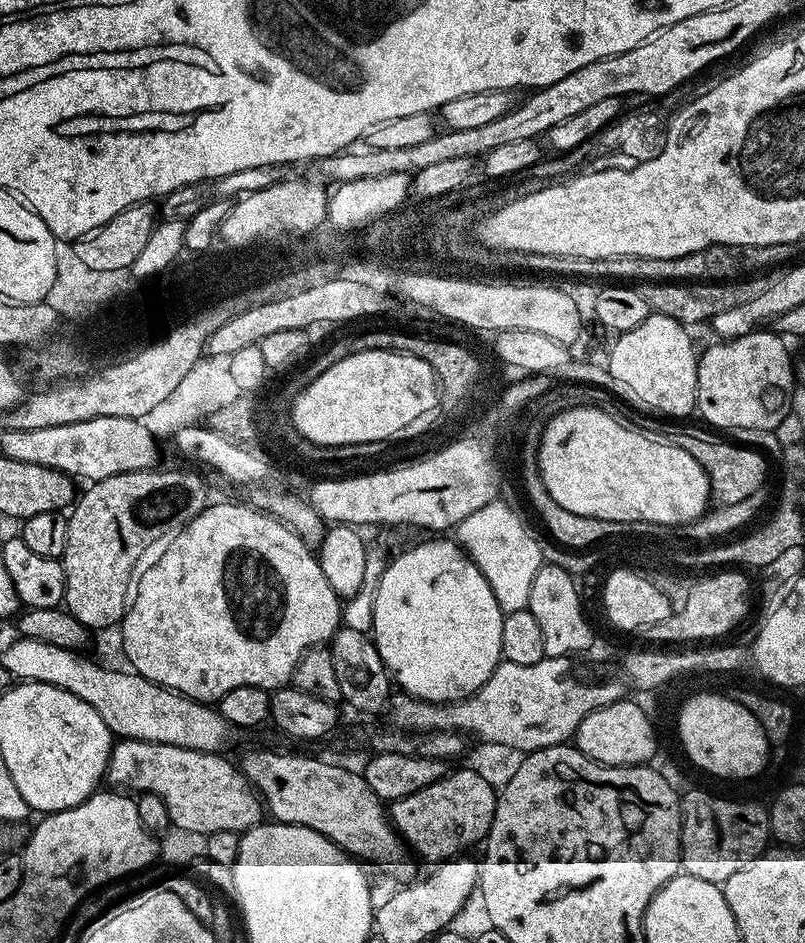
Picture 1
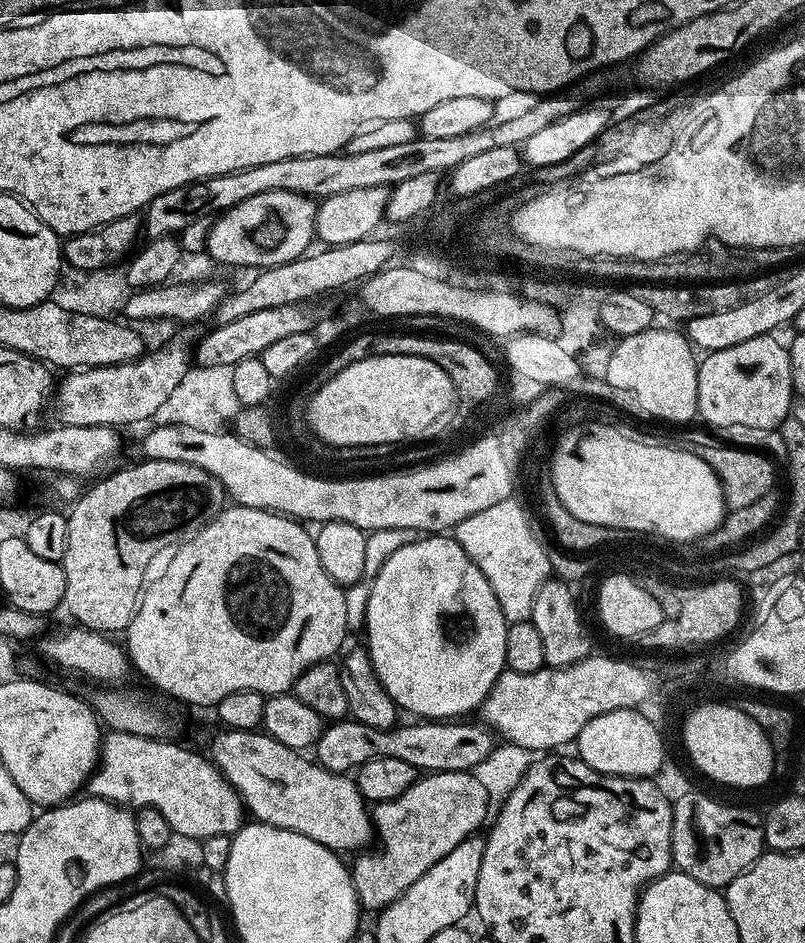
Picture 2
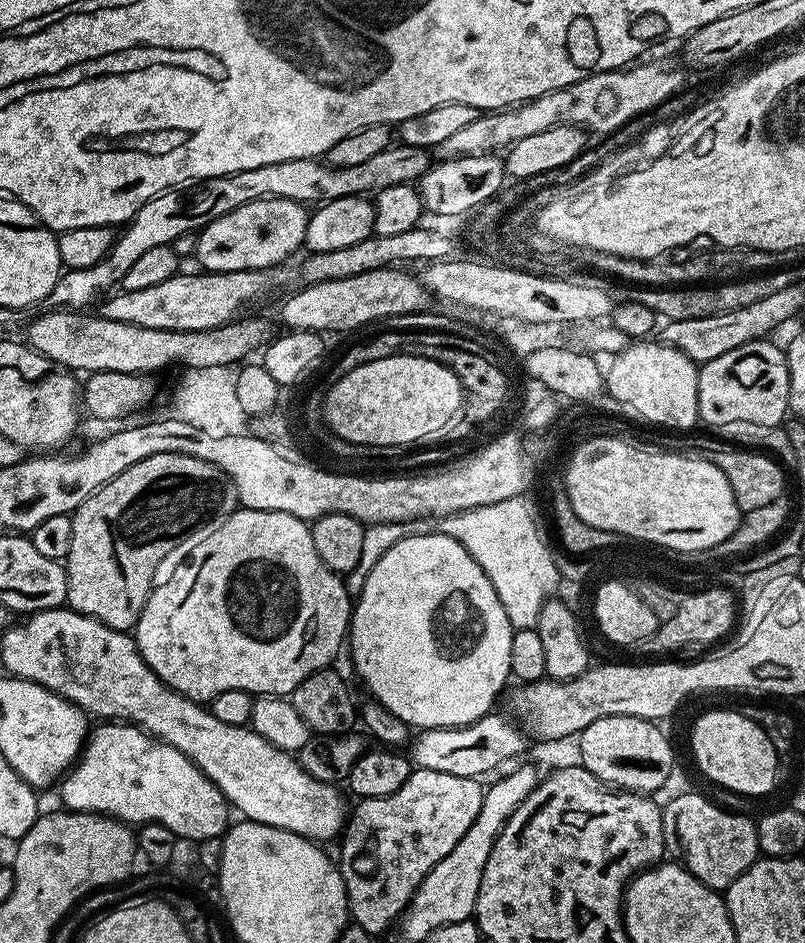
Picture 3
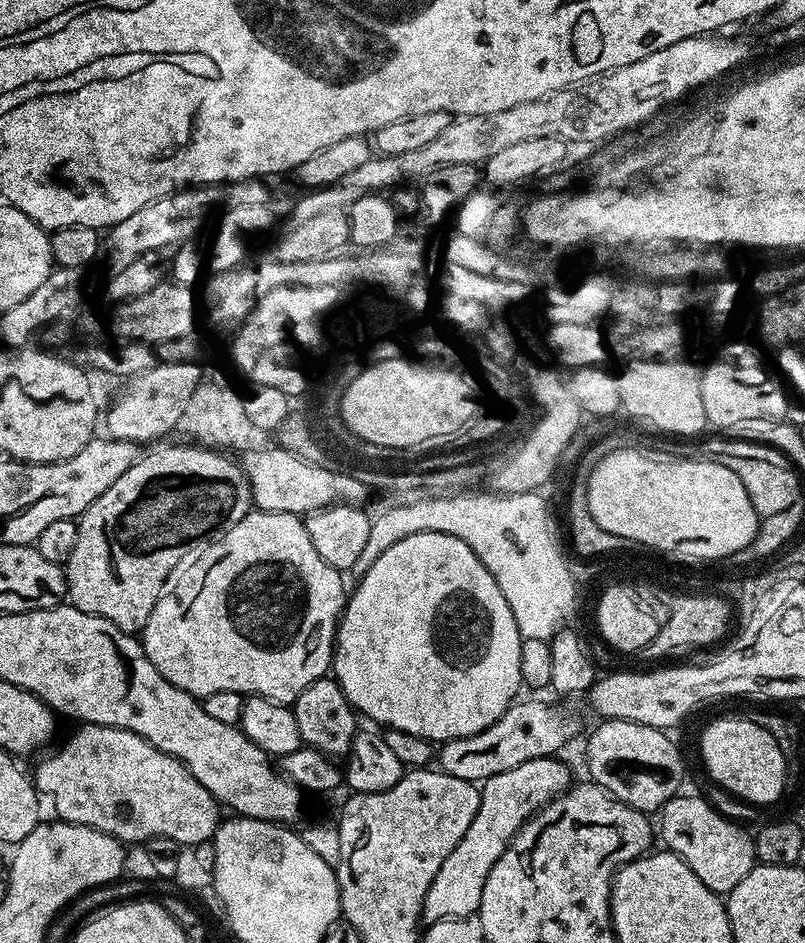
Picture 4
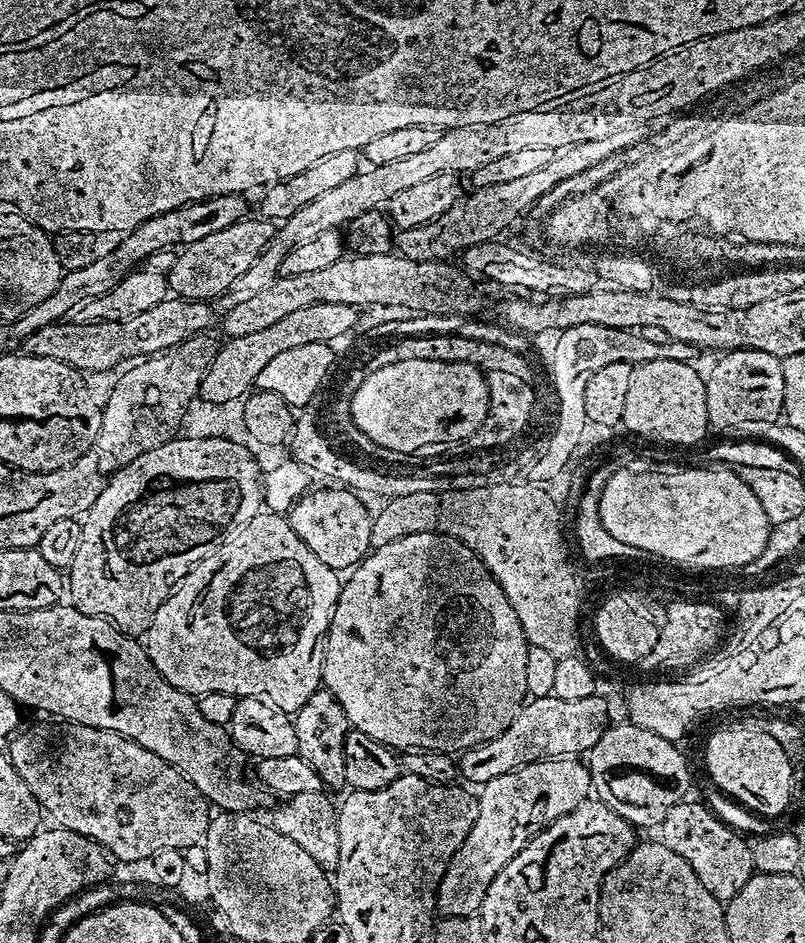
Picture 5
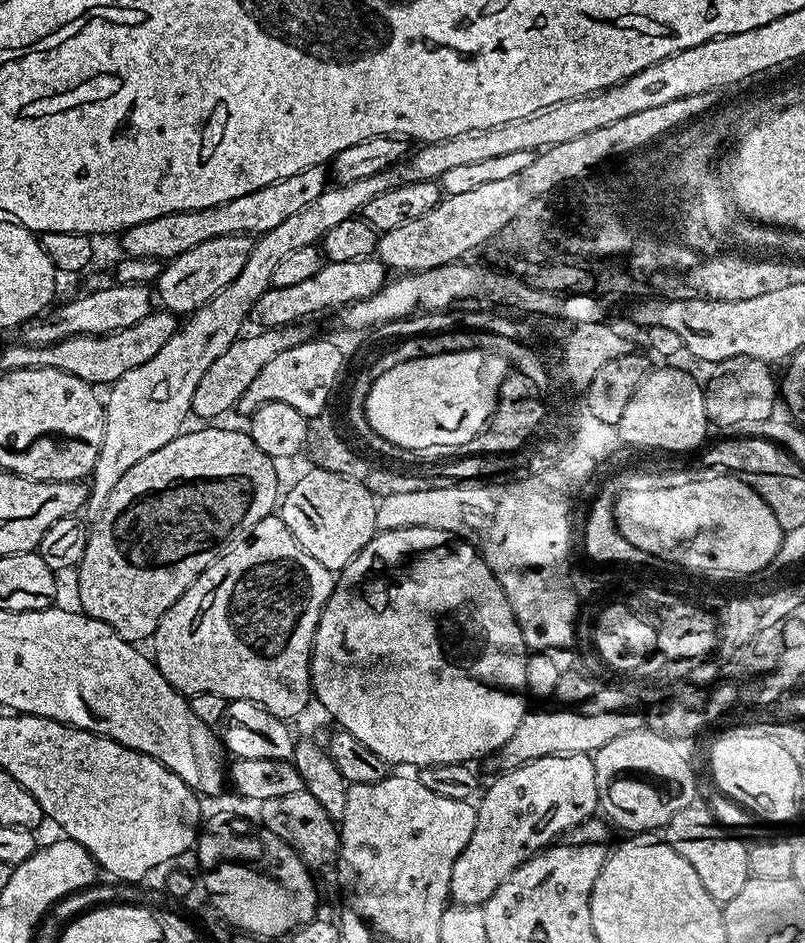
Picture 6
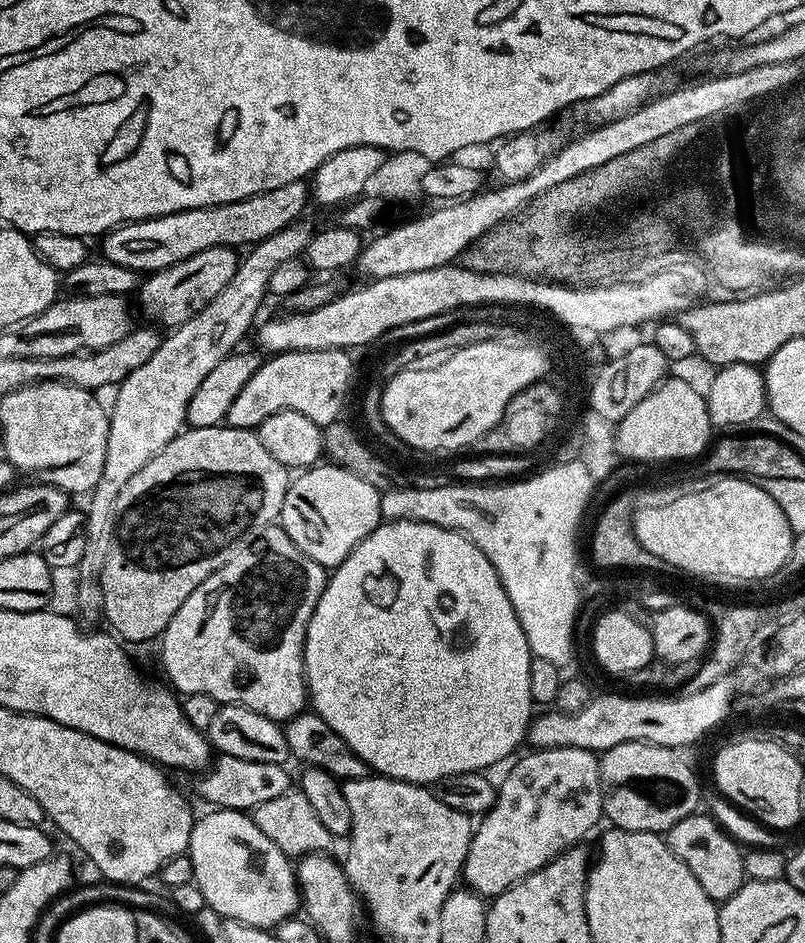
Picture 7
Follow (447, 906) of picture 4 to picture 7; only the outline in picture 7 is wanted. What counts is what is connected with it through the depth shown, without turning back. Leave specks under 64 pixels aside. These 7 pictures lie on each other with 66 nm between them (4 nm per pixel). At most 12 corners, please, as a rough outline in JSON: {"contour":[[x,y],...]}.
{"contour":[[537,748],[499,781],[462,880],[485,898],[602,820],[597,753]]}

